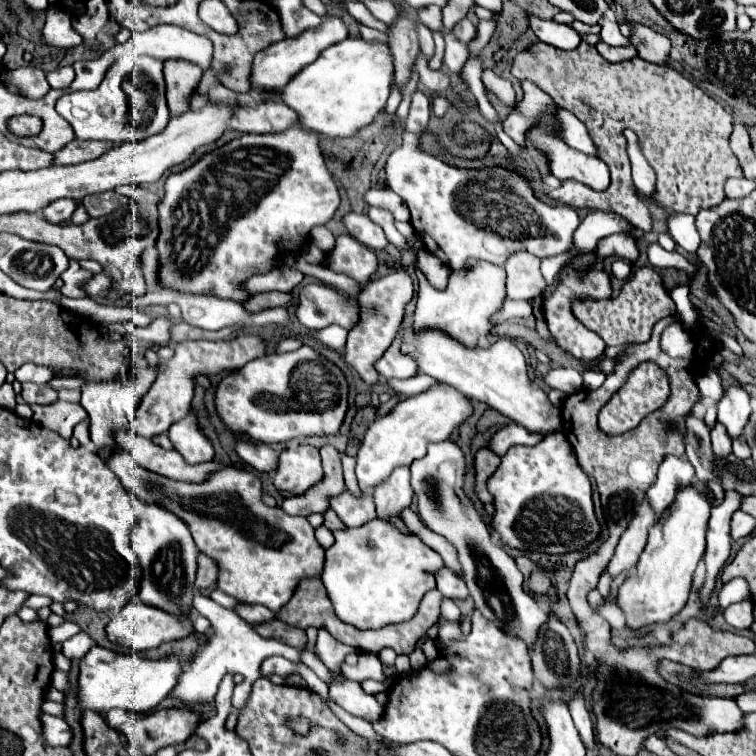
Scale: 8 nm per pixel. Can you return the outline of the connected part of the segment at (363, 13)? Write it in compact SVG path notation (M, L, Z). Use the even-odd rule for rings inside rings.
M350 1L346 3L346 9L348 13L355 18L356 21L368 26L370 28L374 28L376 30L380 30L384 33L388 32L388 26L374 18L370 11L359 1Z

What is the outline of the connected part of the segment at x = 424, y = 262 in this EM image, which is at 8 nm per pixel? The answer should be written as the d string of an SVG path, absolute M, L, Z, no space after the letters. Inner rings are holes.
M428 250L418 252L418 260L420 260L420 268L424 268L422 272L428 276L428 280L436 286L444 286L446 284L446 276L450 274L450 270L444 266L444 262L440 262L440 258L434 258L432 254L428 254Z

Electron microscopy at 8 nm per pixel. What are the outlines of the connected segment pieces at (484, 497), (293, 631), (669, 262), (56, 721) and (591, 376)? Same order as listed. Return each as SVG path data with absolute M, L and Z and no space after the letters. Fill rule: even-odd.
M480 448L476 452L476 494L484 504L492 504L492 494L488 492L486 484L488 478L498 470L500 466L500 456L494 454L490 448Z
M272 620L272 622L264 622L264 624L258 624L256 626L256 632L264 638L276 638L284 644L290 644L294 648L304 648L308 638L306 638L306 632L300 630L300 628L294 628L294 626L288 626L280 620Z
M652 243L647 248L647 257L650 265L654 268L678 268L684 270L688 274L694 274L694 266L677 251L668 252L664 250L658 243Z
M42 714L42 728L44 728L44 738L48 746L68 746L72 742L72 730L66 720Z
M584 372L584 388L586 388L586 390L596 390L596 388L600 388L604 380L606 380L606 376L600 374L600 372Z

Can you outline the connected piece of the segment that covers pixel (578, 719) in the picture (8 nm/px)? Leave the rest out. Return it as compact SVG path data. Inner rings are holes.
M572 692L572 698L568 702L568 708L570 708L570 714L574 718L574 724L582 736L582 742L590 748L594 746L594 732L592 732L592 720L590 720L590 712L586 708L586 702L584 702L584 696L580 692Z

